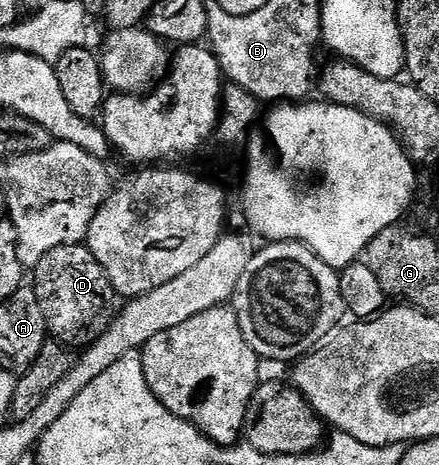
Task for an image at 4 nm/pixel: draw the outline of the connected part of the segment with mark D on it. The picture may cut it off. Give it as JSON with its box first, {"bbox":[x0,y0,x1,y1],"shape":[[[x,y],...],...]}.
{"bbox":[34,245,118,346],"shape":[[[87,245],[54,248],[35,267],[34,274],[34,289],[45,305],[51,335],[67,345],[89,346],[106,333],[118,313],[118,295]]]}

